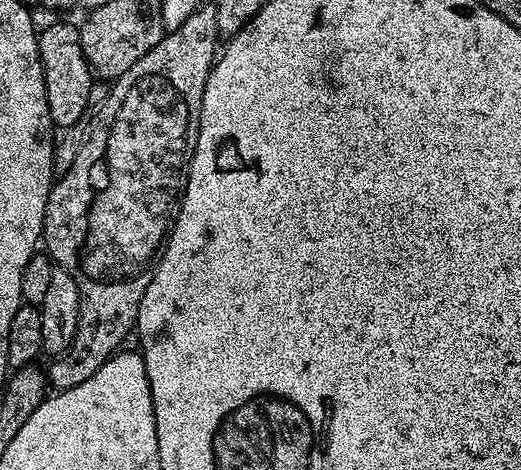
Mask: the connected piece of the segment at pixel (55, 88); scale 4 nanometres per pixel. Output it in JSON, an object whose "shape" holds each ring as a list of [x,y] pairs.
{"shape":[[[59,19],[51,27],[40,30],[37,46],[43,67],[43,79],[47,87],[47,107],[58,130],[68,131],[80,126],[81,116],[91,109],[89,96],[95,84],[95,74],[89,67],[89,60],[81,46],[81,30],[76,24],[68,25],[65,19]]]}

